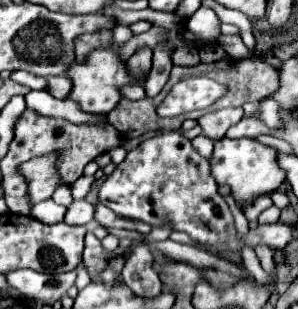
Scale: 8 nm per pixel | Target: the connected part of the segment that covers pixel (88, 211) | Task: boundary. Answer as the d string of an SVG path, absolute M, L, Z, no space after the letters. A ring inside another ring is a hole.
M86 199L74 201L68 207L64 223L68 223L68 225L88 225L90 221L94 221L94 205L88 203Z

